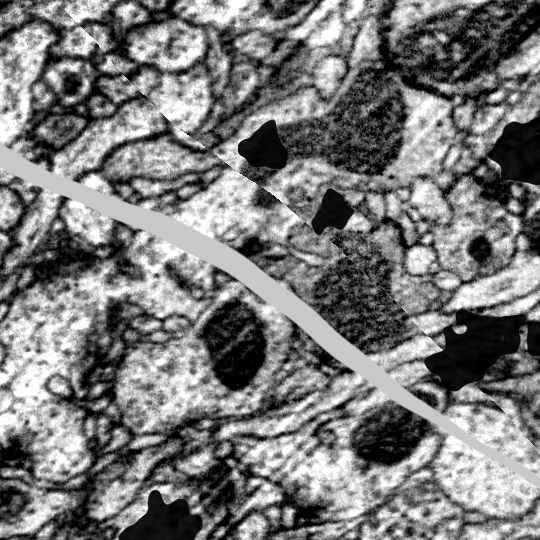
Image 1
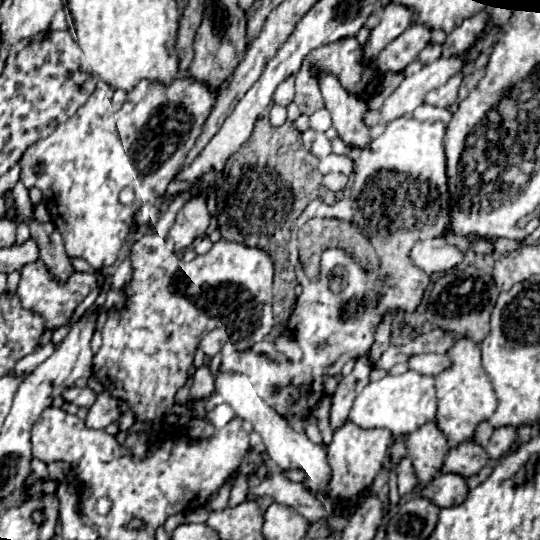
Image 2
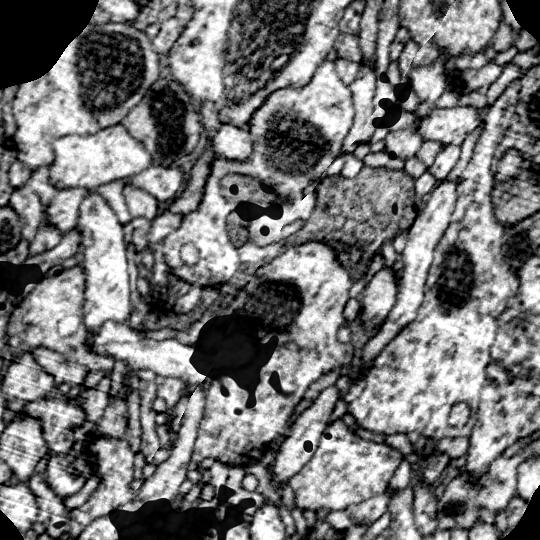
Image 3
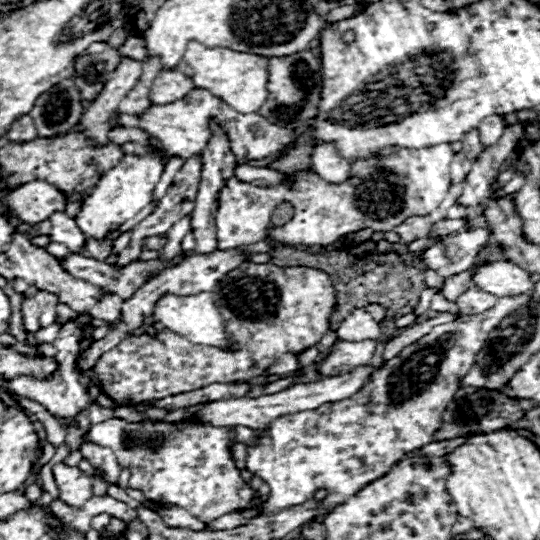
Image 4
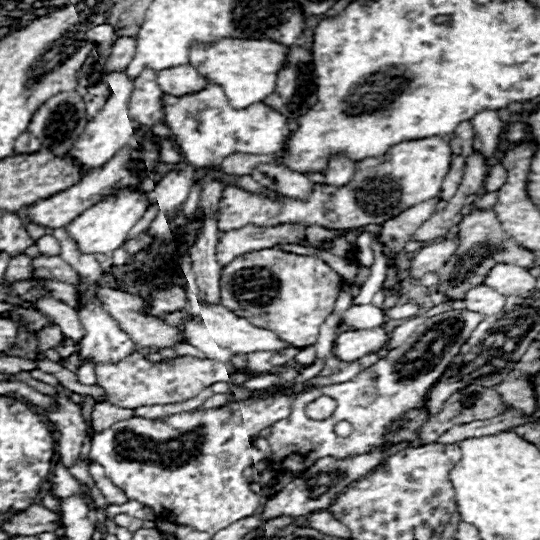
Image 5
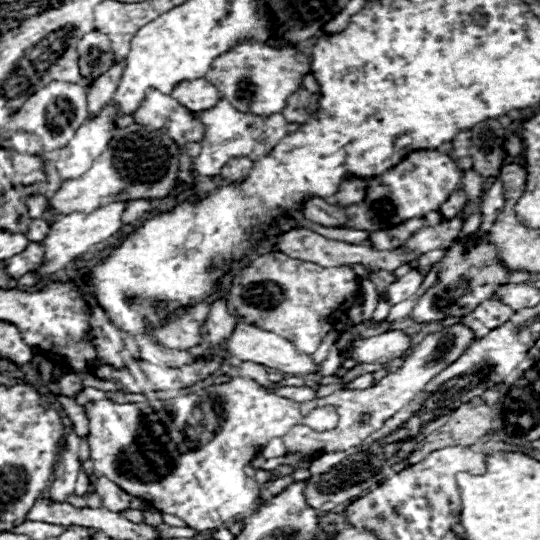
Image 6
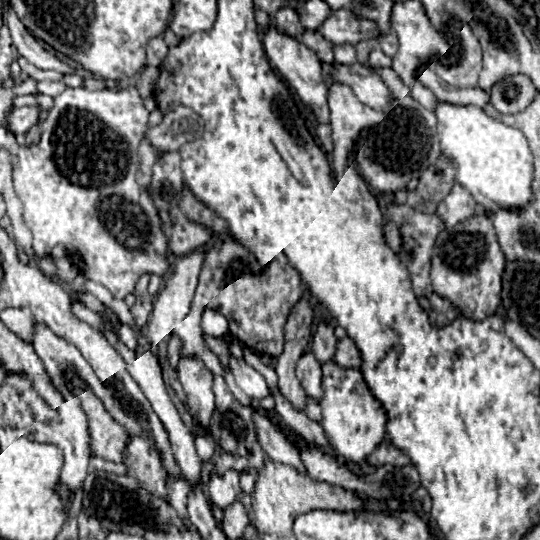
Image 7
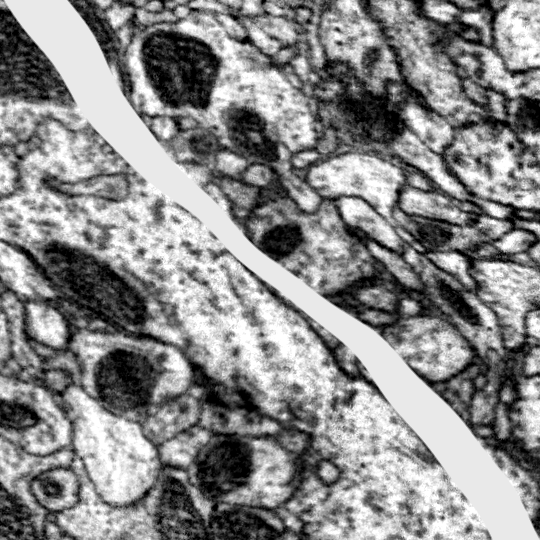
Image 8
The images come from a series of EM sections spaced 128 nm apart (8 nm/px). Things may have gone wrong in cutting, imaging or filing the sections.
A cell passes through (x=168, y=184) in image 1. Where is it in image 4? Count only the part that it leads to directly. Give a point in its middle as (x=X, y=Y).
(x=257, y=177)

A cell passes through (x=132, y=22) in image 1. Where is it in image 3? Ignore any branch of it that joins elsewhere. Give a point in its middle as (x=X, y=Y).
(x=29, y=207)

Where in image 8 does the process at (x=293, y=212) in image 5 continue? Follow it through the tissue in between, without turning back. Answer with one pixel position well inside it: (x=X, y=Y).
(x=429, y=343)

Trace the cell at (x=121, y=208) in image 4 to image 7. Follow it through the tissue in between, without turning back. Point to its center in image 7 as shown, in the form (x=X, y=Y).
(x=301, y=69)

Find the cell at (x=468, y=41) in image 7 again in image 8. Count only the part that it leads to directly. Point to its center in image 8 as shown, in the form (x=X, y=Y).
(x=22, y=410)

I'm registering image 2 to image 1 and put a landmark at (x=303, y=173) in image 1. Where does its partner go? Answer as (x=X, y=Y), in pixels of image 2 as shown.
(x=359, y=261)

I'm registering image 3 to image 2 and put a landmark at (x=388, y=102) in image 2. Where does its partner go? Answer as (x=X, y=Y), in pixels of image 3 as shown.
(x=372, y=93)

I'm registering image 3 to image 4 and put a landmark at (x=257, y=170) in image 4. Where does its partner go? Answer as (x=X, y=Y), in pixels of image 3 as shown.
(x=193, y=207)

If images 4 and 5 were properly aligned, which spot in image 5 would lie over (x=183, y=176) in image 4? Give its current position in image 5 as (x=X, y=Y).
(x=180, y=167)

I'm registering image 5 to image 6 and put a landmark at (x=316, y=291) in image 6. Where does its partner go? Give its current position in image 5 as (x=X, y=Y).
(x=313, y=282)

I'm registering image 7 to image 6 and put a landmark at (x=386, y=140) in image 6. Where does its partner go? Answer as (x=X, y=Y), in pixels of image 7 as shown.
(x=404, y=383)

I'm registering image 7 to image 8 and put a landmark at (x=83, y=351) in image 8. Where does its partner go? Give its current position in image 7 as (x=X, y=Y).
(x=359, y=115)

